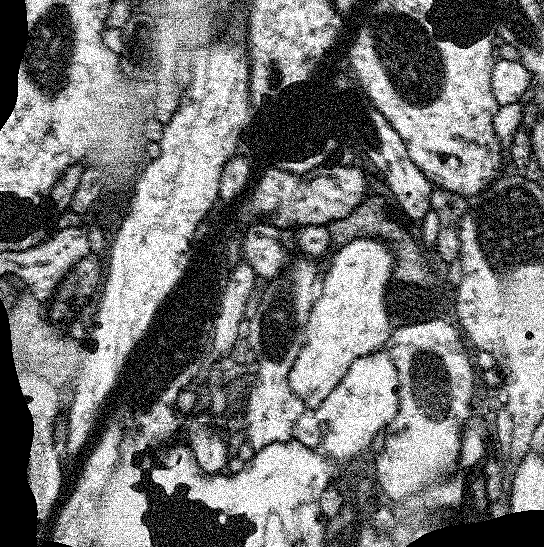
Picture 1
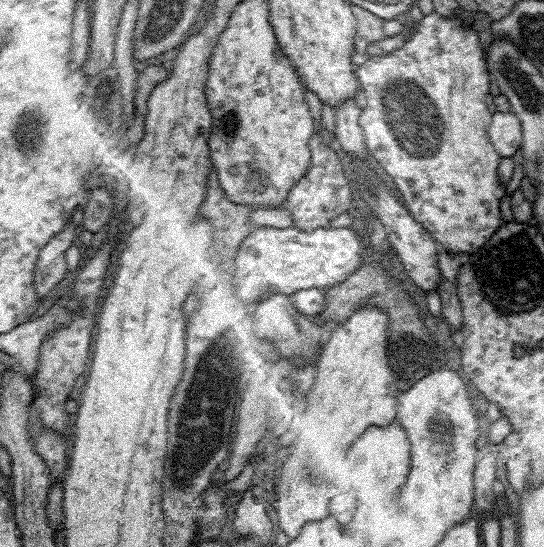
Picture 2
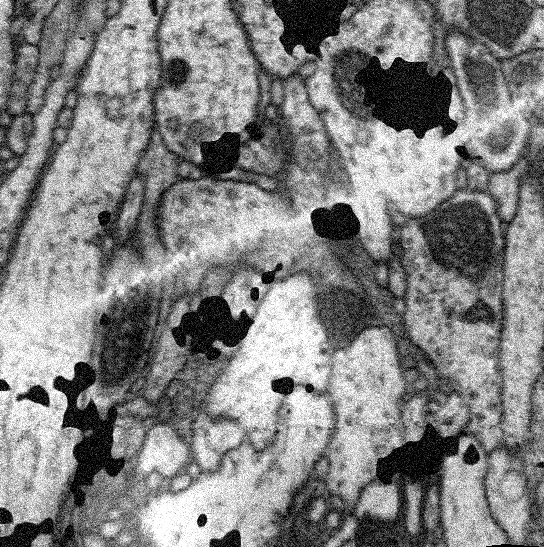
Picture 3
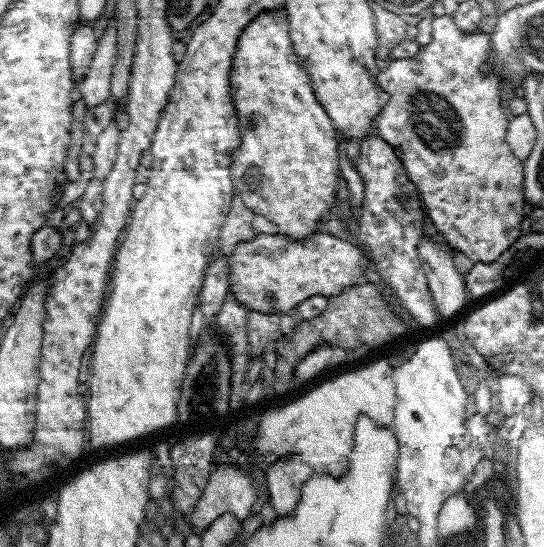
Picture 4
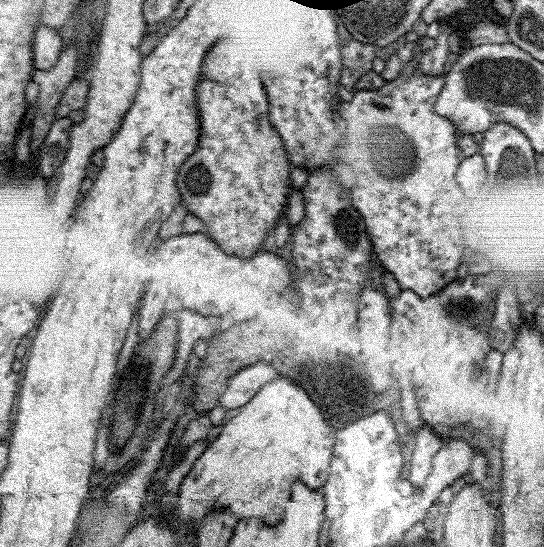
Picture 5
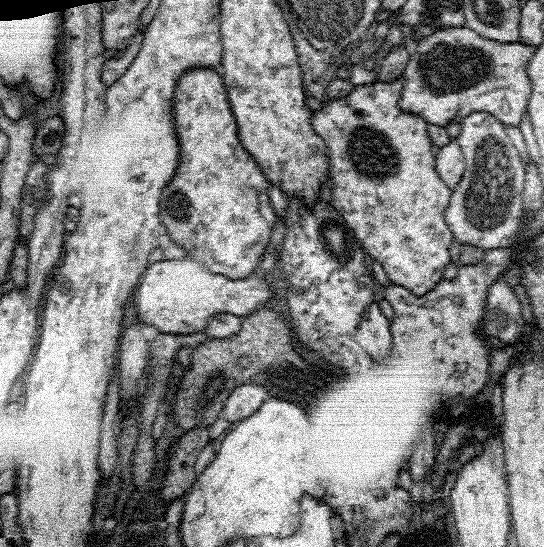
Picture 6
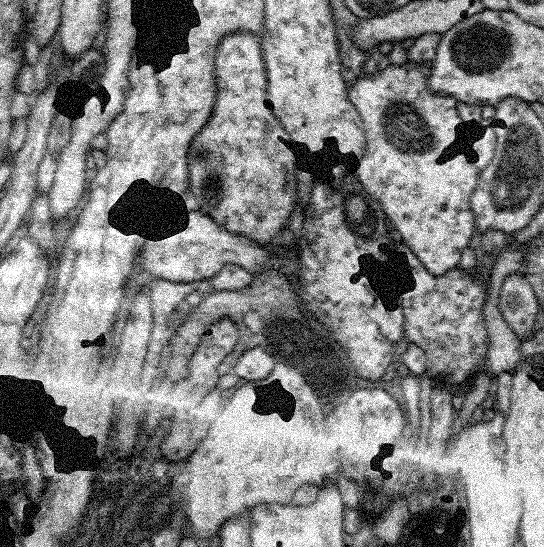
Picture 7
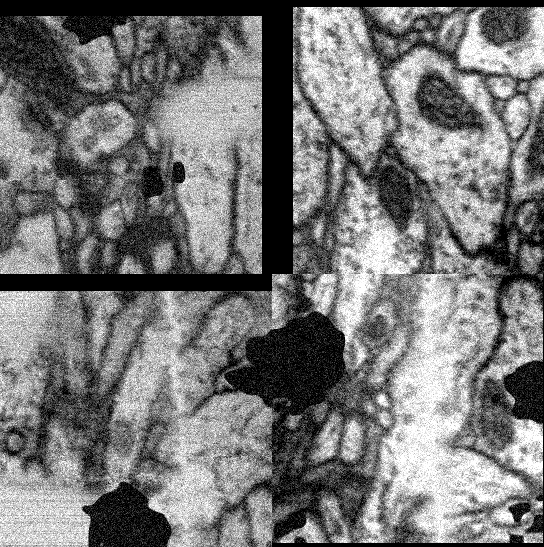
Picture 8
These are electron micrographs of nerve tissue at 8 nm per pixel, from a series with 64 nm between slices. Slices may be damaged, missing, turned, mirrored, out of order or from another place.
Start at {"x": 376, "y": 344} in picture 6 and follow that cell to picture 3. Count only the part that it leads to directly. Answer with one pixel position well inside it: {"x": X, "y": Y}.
{"x": 372, "y": 223}

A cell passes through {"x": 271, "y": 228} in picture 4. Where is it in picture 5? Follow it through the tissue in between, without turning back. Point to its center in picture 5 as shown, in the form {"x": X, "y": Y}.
{"x": 192, "y": 224}

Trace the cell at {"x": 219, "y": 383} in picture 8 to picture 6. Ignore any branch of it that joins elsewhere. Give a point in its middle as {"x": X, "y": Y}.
{"x": 206, "y": 456}

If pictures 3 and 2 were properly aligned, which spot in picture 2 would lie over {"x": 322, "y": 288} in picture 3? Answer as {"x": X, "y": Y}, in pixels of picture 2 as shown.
{"x": 379, "y": 337}

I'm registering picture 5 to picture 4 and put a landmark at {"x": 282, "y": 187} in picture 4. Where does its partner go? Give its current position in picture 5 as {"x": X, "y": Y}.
{"x": 226, "y": 192}

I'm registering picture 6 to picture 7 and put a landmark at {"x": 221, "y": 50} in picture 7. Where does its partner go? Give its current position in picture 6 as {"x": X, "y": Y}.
{"x": 185, "y": 97}

